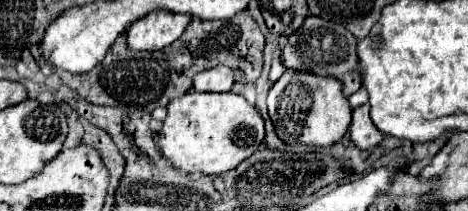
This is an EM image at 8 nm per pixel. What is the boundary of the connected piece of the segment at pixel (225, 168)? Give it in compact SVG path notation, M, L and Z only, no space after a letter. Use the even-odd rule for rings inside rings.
M190 91L168 103L164 127L158 133L162 155L180 171L222 175L236 169L264 143L264 119L254 105L238 93Z

